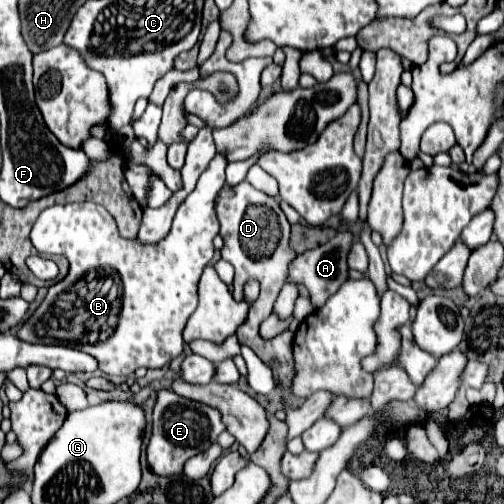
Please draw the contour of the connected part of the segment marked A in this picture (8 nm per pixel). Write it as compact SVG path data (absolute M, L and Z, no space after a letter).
M341 231L337 237L329 239L325 245L319 245L315 249L309 249L301 253L293 265L287 281L295 281L297 285L305 285L311 293L311 301L321 307L347 279L349 279L349 265L347 265L347 255L351 251L355 235L351 231Z

